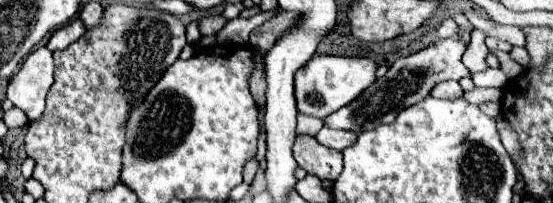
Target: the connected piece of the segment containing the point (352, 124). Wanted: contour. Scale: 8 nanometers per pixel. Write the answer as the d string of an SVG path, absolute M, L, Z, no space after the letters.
M458 27L458 31L452 37L438 39L436 43L424 47L422 51L416 51L408 57L400 57L398 61L394 61L394 65L386 71L386 77L376 79L378 83L372 83L372 87L368 87L368 91L364 91L360 95L360 99L356 99L356 103L348 103L348 107L342 107L334 115L328 115L328 119L324 119L324 123L328 127L348 129L354 133L374 129L382 123L392 123L392 119L402 109L406 109L406 107L422 101L426 95L430 95L434 85L448 81L448 79L458 81L458 79L466 77L468 69L460 61L464 51L466 51L466 43L462 41L462 29Z

